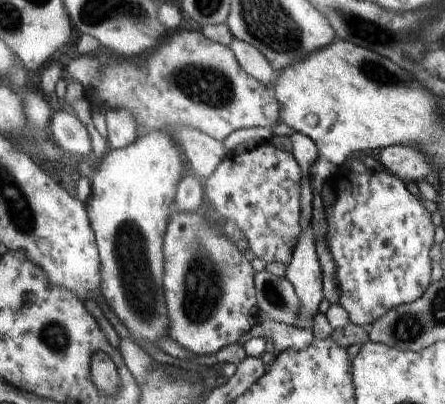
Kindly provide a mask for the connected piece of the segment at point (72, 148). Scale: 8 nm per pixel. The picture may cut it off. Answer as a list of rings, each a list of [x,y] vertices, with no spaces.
[[[56,112],[51,117],[51,136],[68,154],[82,155],[86,159],[92,153],[92,144],[87,127],[73,113]]]

